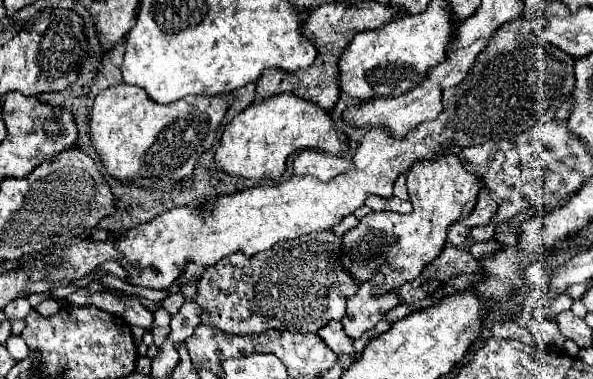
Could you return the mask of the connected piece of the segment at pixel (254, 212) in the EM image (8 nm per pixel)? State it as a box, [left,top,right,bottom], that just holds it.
[118,17,574,289]

